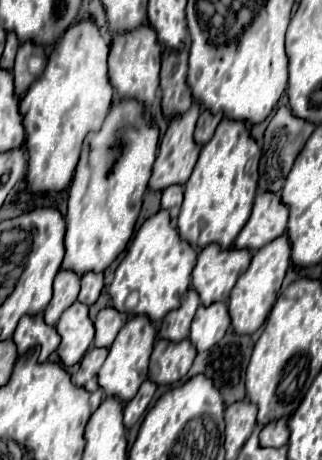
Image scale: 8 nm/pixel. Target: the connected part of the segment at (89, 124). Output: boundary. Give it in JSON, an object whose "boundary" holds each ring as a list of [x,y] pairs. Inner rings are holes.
{"boundary":[[[83,18],[81,22],[69,26],[63,34],[59,44],[47,58],[43,74],[29,86],[27,94],[21,98],[21,112],[25,114],[25,146],[29,156],[27,168],[27,182],[33,192],[47,192],[47,190],[63,190],[71,182],[71,174],[75,172],[75,162],[79,160],[81,144],[85,142],[91,130],[99,130],[103,118],[107,114],[107,106],[111,106],[113,90],[107,76],[107,54],[109,44],[99,38],[99,28],[93,18]]]}

